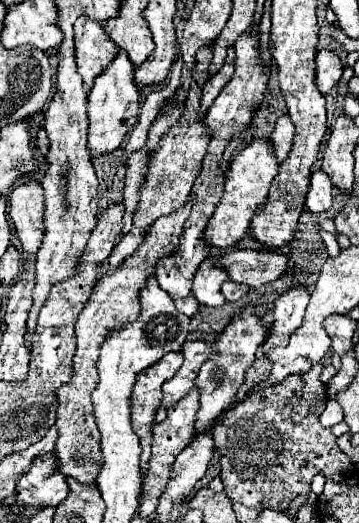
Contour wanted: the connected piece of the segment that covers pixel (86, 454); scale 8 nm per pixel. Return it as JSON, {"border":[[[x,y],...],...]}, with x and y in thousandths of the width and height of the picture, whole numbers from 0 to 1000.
{"border":[[[518,388],[513,396],[501,396],[496,403],[485,403],[479,411],[446,415],[418,442],[407,446],[396,468],[340,503],[340,511],[329,518],[318,518],[312,526],[295,526],[279,533],[279,541],[262,549],[251,576],[240,579],[240,587],[228,591],[228,598],[212,610],[206,621],[206,637],[217,648],[212,660],[212,679],[201,690],[201,725],[173,736],[150,759],[162,767],[162,782],[156,782],[156,820],[162,820],[162,839],[150,847],[150,866],[156,866],[156,893],[173,908],[189,912],[212,912],[228,924],[251,924],[267,916],[273,908],[273,893],[279,893],[279,828],[273,816],[262,809],[262,793],[256,793],[256,744],[273,732],[273,713],[267,713],[267,683],[273,683],[273,663],[290,652],[290,644],[301,641],[301,633],[312,625],[329,625],[334,618],[351,614],[373,614],[390,598],[390,576],[384,576],[384,560],[401,549],[407,533],[429,522],[429,507],[451,488],[468,488],[490,476],[496,468],[496,453],[507,449],[507,430],[529,411],[529,392]]]}

